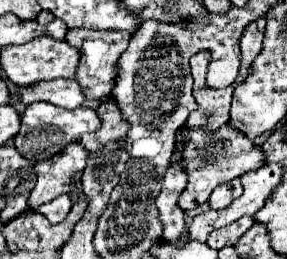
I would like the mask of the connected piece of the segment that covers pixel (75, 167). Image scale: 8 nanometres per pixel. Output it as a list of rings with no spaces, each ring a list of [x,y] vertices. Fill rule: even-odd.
[[[77,142],[77,144],[69,144],[65,152],[59,152],[49,160],[37,162],[35,164],[37,182],[29,194],[27,208],[37,210],[41,204],[51,202],[55,196],[69,192],[73,176],[83,172],[83,168],[87,166],[87,158],[89,152],[81,148],[81,144]]]

